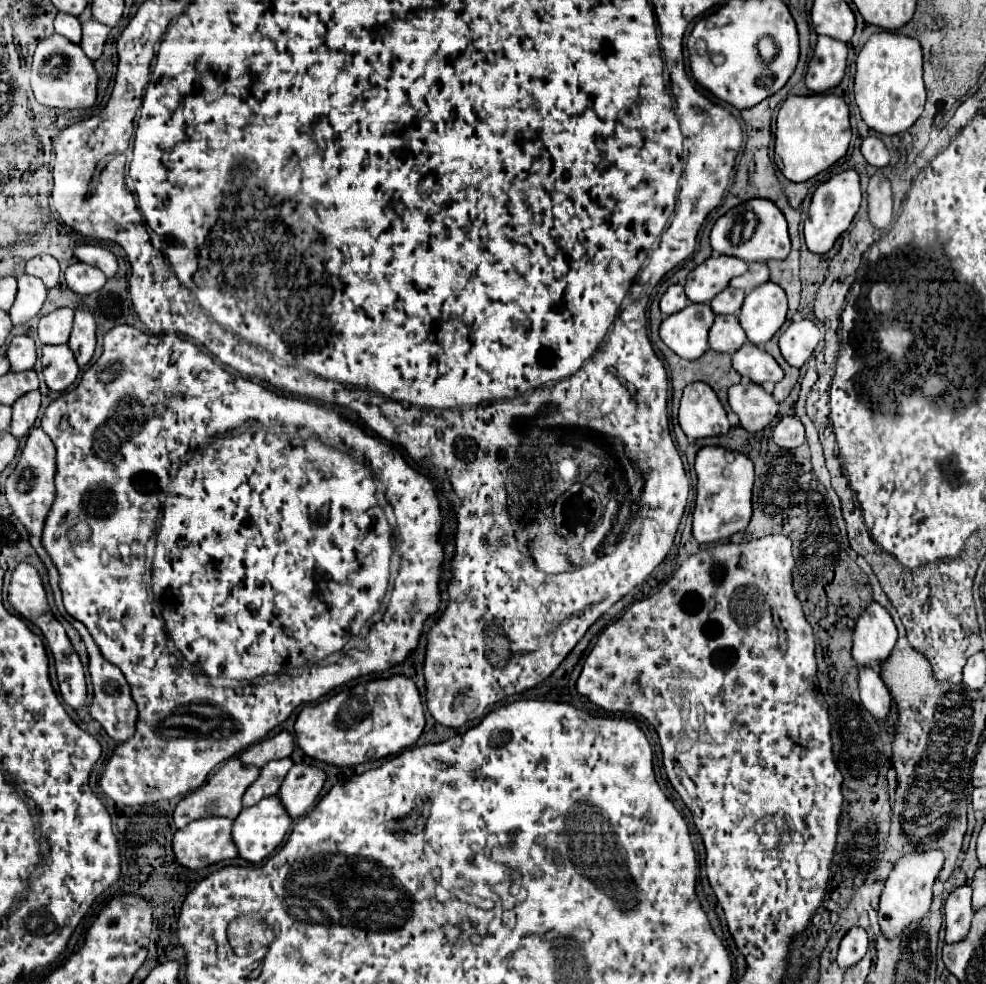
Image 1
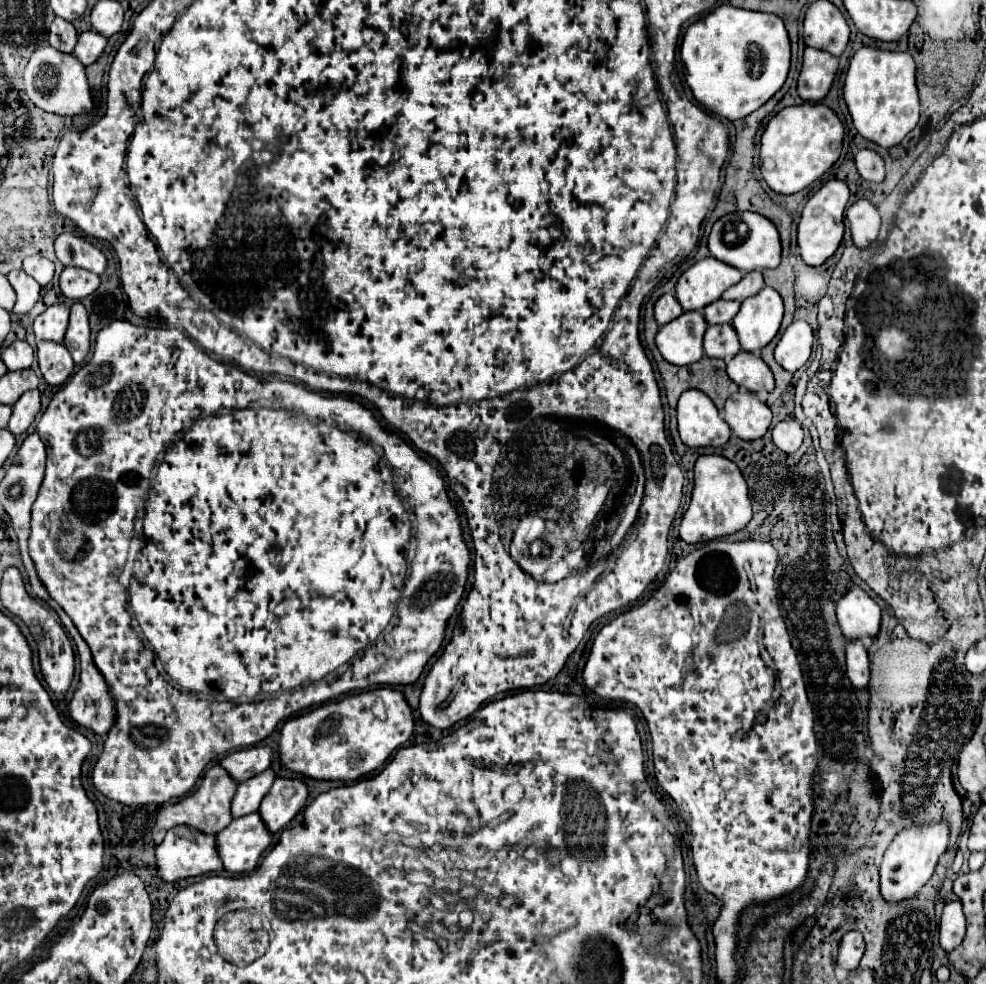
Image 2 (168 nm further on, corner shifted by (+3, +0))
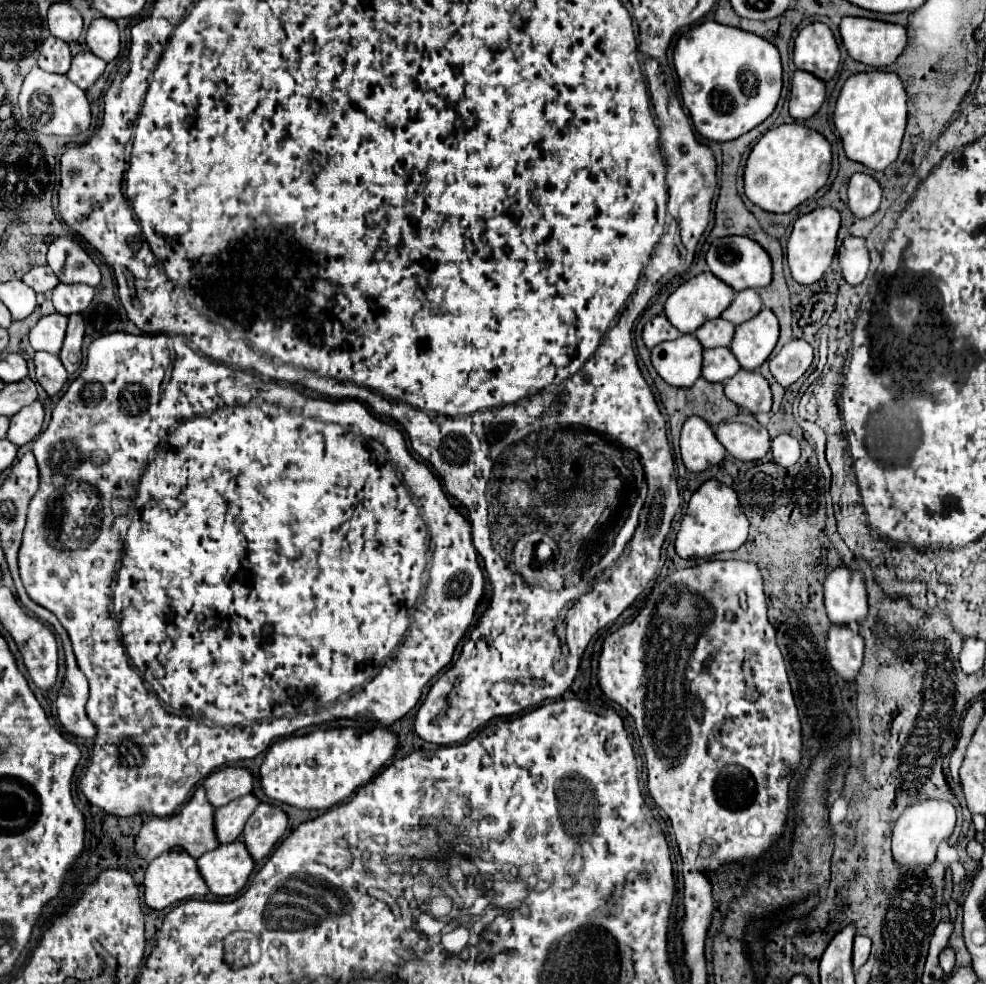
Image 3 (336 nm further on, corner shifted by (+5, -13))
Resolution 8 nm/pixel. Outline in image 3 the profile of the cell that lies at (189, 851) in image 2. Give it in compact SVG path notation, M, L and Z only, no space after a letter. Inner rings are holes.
M182 850L164 852L156 860L152 860L148 864L148 868L146 868L144 902L152 910L164 910L164 908L168 908L168 906L172 906L176 902L184 902L184 900L190 900L190 898L202 898L206 894L208 894L208 888L202 882L196 860L192 856L188 856L186 852L182 852Z

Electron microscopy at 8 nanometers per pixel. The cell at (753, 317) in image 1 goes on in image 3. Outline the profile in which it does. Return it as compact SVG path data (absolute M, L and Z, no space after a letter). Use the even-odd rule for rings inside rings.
M762 308L758 316L750 322L736 326L734 340L730 350L736 354L736 360L744 370L758 370L762 362L770 356L778 342L778 320L774 312Z

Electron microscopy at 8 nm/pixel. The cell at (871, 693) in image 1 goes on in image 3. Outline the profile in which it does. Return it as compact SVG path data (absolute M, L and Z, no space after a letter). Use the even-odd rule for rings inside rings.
M830 626L826 632L826 656L830 666L848 682L852 682L862 666L864 640L852 626Z

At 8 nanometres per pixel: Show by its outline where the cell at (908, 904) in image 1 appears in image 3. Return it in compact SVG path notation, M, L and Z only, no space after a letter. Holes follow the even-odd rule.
M936 798L914 802L896 820L894 836L892 836L894 860L898 864L910 866L910 868L926 868L928 864L934 862L938 844L952 834L954 824L956 824L956 810L954 810L952 802L936 800Z

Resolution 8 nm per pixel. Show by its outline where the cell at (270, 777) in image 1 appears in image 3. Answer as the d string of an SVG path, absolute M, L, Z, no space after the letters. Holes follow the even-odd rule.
M246 794L242 798L236 798L234 802L218 808L214 812L214 824L216 824L216 838L220 844L230 844L234 842L242 830L250 814L256 810L260 802L256 800L254 794Z

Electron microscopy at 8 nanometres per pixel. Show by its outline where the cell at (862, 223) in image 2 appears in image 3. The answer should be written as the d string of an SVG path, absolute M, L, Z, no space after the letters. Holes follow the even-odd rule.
M848 236L838 248L838 262L842 268L842 276L850 286L862 284L868 272L868 264L870 264L866 240Z

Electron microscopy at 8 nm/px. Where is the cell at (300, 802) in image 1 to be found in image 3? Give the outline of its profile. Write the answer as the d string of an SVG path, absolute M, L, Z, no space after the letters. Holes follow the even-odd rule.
M260 804L254 810L240 838L246 844L254 862L264 860L272 852L276 842L282 838L286 826L288 826L288 818L282 812L282 808L272 804Z

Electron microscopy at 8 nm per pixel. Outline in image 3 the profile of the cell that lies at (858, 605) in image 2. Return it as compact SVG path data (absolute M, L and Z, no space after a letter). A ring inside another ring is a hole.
M834 566L824 578L824 604L832 624L854 624L868 614L866 580L860 570Z

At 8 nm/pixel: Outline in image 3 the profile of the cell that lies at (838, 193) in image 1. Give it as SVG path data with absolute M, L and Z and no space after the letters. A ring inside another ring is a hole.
M816 208L804 216L800 216L794 222L792 234L788 238L786 244L786 258L788 258L788 266L790 266L790 274L798 284L814 284L822 278L822 274L826 272L826 268L830 266L834 252L836 252L836 236L838 236L838 228L840 228L840 214L830 208Z

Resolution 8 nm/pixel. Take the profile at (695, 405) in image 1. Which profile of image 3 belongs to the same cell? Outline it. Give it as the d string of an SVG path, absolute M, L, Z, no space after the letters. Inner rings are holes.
M698 416L686 420L680 436L682 462L692 472L702 472L722 462L726 450L716 440L714 430Z

